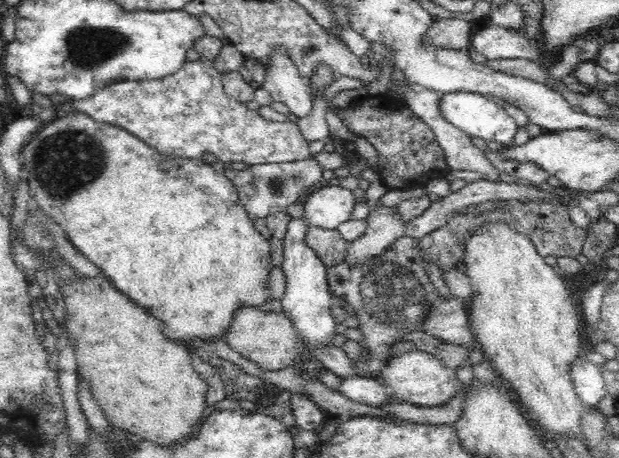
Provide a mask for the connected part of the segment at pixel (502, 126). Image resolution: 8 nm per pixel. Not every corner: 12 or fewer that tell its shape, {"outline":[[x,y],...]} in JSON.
{"outline":[[476,92],[440,98],[444,119],[470,138],[514,147],[518,125]]}

